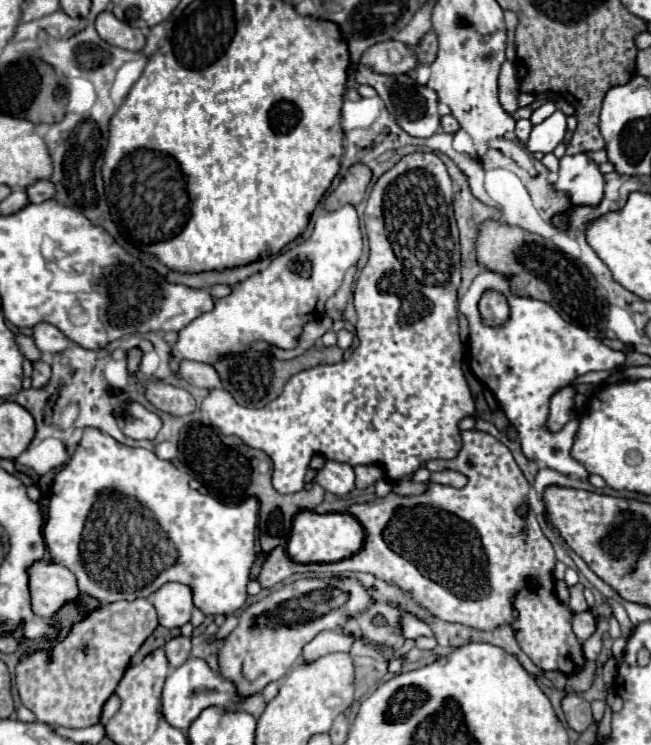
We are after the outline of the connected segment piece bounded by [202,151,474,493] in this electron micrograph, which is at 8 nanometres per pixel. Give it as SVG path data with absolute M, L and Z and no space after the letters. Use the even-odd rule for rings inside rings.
M416 151L416 153L402 157L372 187L372 193L368 197L368 205L364 211L364 223L366 223L366 231L368 231L368 239L370 239L370 259L368 259L366 267L360 271L358 283L356 283L354 307L356 307L356 315L358 315L356 333L358 333L360 345L354 349L350 359L346 359L344 365L316 365L312 369L306 369L306 371L292 375L290 381L286 383L282 395L278 395L278 399L274 399L272 403L268 403L262 409L248 409L248 407L238 405L234 401L234 397L224 389L212 389L202 401L202 411L208 413L212 427L218 427L224 435L236 435L246 445L250 445L254 449L262 449L266 455L270 455L270 459L274 461L272 483L274 483L274 489L278 493L296 493L296 491L304 489L304 475L306 475L306 469L308 469L310 459L314 455L324 455L326 459L348 463L352 467L378 463L384 467L386 479L392 483L396 483L400 479L410 479L414 475L414 471L422 463L426 463L428 459L454 459L458 455L458 451L462 449L458 423L464 417L474 415L474 399L470 395L468 383L466 383L464 373L462 373L462 357L464 355L462 355L462 341L458 335L458 317L456 317L456 289L460 285L460 243L458 243L456 219L452 213L452 181L450 181L450 175L446 171L446 165L434 153Z

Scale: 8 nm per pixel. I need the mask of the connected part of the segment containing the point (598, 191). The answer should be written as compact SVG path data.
M584 153L564 155L554 189L564 191L574 205L598 205L604 197L604 177L598 165Z

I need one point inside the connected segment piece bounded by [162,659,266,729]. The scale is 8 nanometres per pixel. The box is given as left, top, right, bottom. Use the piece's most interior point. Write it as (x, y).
(188, 690)

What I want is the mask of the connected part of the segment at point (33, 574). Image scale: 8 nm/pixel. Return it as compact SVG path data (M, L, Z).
M36 561L30 569L30 595L36 615L52 621L70 601L80 597L76 577L62 565Z

